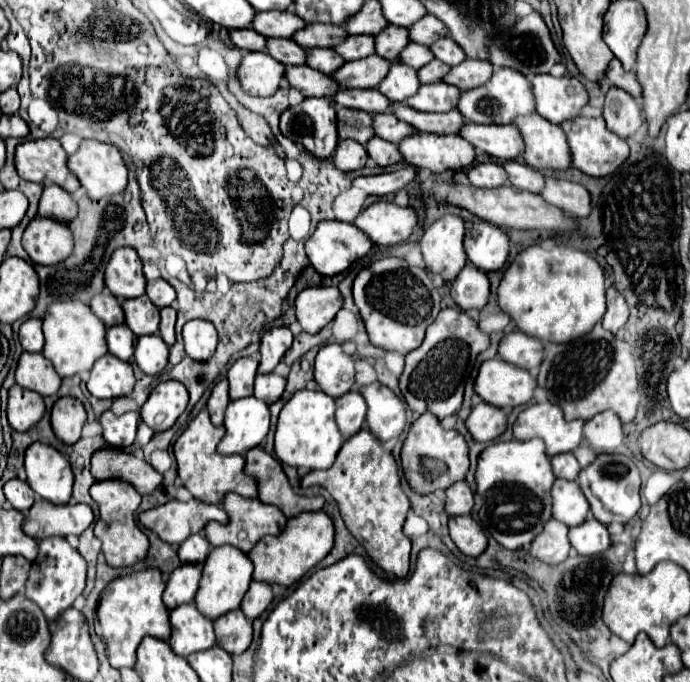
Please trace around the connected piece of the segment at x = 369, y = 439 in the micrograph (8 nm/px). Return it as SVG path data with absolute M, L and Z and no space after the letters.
M360 430L356 436L348 438L336 456L336 462L328 470L312 470L300 484L302 488L322 486L330 492L338 502L346 528L364 546L374 564L386 572L394 572L398 578L408 574L410 538L404 536L402 526L410 510L410 502L400 488L396 460L388 450L384 450L382 442L370 430Z

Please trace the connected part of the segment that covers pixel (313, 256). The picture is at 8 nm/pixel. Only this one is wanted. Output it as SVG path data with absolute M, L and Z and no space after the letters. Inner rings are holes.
M324 220L318 224L312 238L306 242L306 252L322 276L336 276L352 262L366 256L372 240L354 224L340 220Z

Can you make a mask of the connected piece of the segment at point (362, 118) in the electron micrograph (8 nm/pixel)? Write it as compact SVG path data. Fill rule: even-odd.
M338 108L338 136L342 140L352 138L360 144L366 144L374 136L372 114L364 112L364 110Z

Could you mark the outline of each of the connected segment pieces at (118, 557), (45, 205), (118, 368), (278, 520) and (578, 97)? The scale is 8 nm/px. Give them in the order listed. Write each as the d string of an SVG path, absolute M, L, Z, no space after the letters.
M124 480L94 482L90 488L90 496L98 504L100 512L100 520L94 524L94 536L102 542L102 554L108 566L122 568L122 566L134 566L136 562L144 560L148 554L148 538L134 520L134 512L140 506L142 496Z
M48 184L44 188L40 206L38 206L38 216L68 224L76 216L76 212L78 212L76 202L68 192L64 192L60 186L54 186L54 184Z
M112 354L102 356L96 360L90 380L88 380L88 390L96 398L120 398L128 396L134 390L136 378L132 372L132 366L124 360L118 360Z
M228 494L224 496L222 500L222 508L226 510L230 522L228 524L218 524L218 522L208 522L206 528L204 528L204 536L206 540L212 544L212 546L224 546L224 544L230 544L230 546L236 546L240 548L242 552L250 552L254 548L254 544L266 536L266 534L280 534L286 526L286 516L276 508L276 506L270 506L270 504L262 504L258 498L252 498L252 500L244 500L242 496L236 496L236 494Z
M536 74L532 78L536 112L554 124L580 116L588 104L588 92L578 78L554 78L552 74Z

